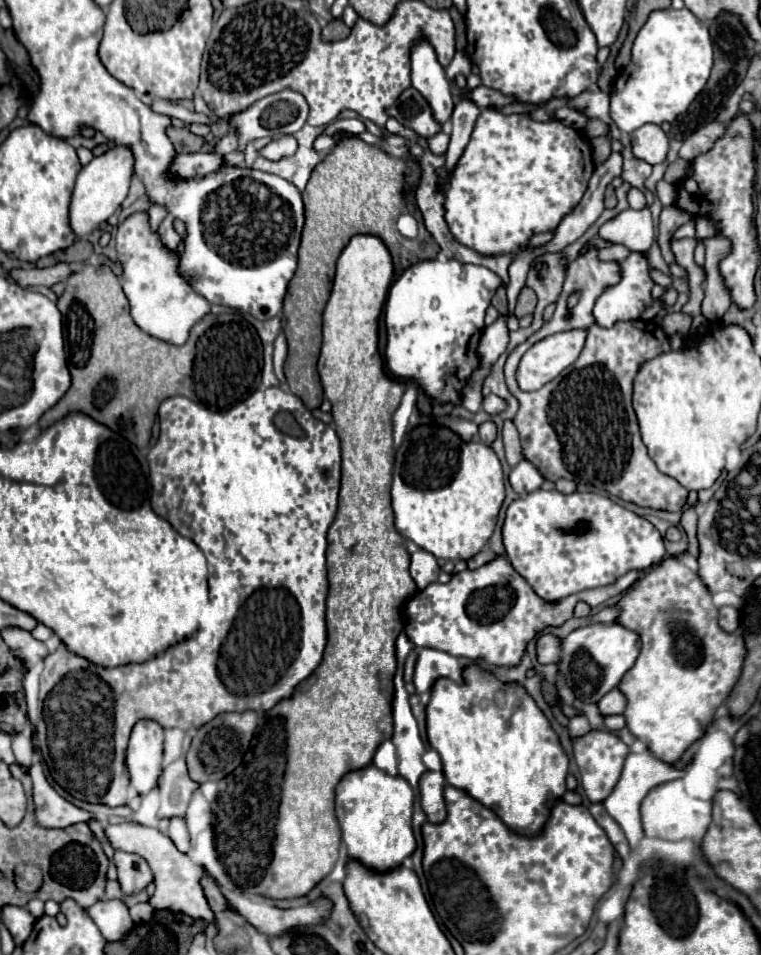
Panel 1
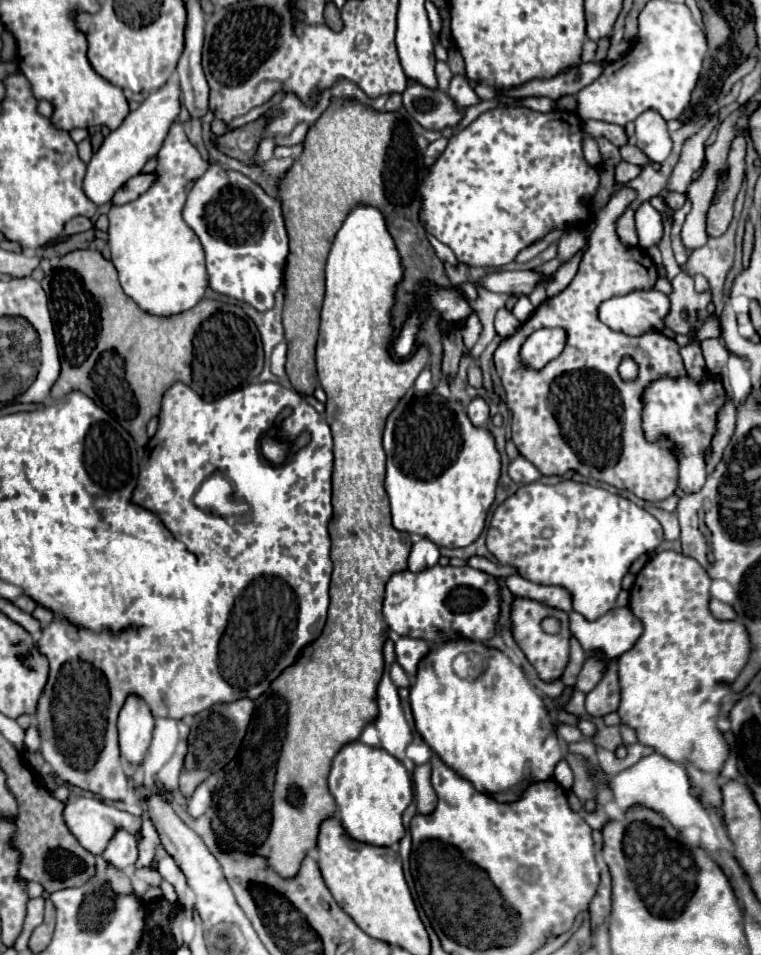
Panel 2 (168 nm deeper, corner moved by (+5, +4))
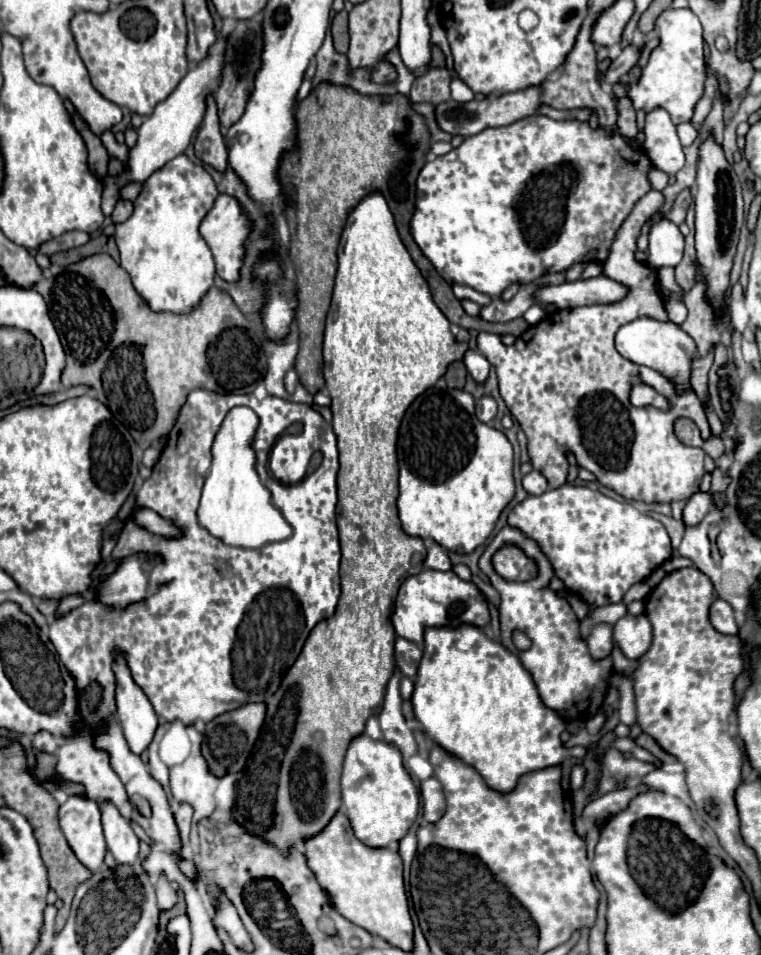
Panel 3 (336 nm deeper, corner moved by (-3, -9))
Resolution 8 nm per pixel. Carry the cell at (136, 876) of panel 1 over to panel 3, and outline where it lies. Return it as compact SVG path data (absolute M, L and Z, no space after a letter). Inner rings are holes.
M102 802L104 838L120 864L134 864L138 858L138 836L130 828L130 820L122 818L112 802Z

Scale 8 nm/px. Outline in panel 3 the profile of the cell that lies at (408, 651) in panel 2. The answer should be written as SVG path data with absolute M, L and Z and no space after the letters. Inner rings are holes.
M396 638L394 650L396 650L396 664L402 670L402 674L408 676L410 680L414 680L416 678L416 668L420 664L422 650L416 644L412 644L404 638Z

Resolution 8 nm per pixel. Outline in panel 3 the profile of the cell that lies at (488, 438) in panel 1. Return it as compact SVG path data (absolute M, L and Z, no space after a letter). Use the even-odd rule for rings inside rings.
M482 396L476 400L476 416L480 422L490 422L496 416L496 400L492 396Z

